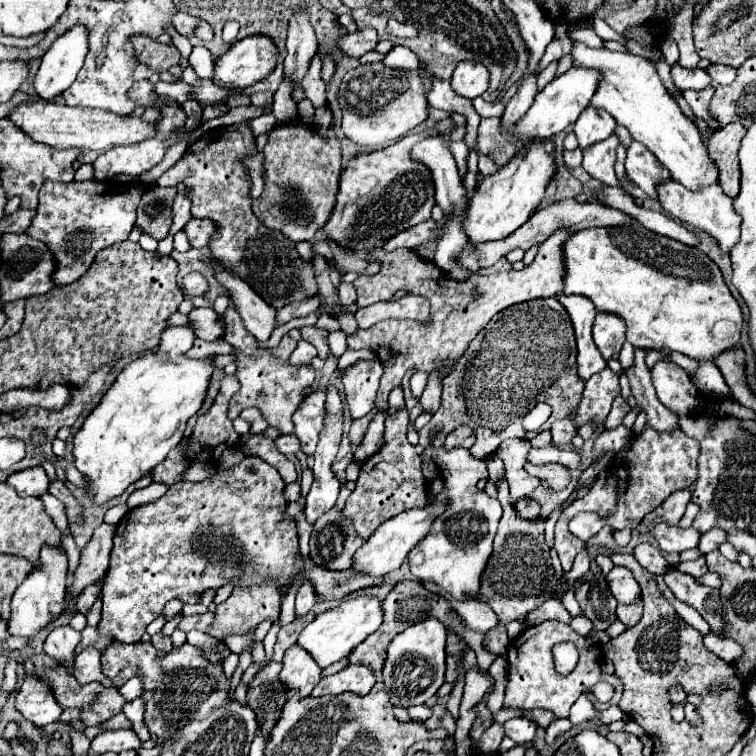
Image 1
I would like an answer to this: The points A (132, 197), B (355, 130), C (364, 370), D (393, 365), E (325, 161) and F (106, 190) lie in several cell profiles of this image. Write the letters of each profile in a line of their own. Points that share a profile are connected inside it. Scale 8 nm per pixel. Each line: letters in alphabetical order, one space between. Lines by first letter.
A F
B
C
D
E

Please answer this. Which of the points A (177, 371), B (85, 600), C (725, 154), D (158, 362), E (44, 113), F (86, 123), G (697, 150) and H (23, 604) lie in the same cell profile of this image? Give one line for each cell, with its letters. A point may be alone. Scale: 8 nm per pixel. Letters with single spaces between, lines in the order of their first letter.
A D
B
C
E F
G
H

